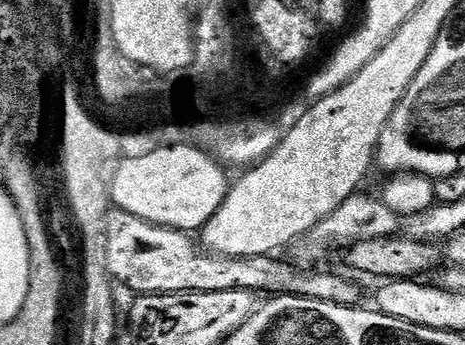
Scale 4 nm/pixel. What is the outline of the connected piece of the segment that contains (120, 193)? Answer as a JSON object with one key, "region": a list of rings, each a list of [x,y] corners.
{"region":[[[186,144],[149,152],[149,155],[126,160],[117,169],[116,176],[110,179],[111,202],[119,210],[157,223],[159,227],[199,232],[210,221],[210,217],[214,217],[228,195],[230,179],[224,176],[225,168],[215,158],[212,160],[207,150]]]}

